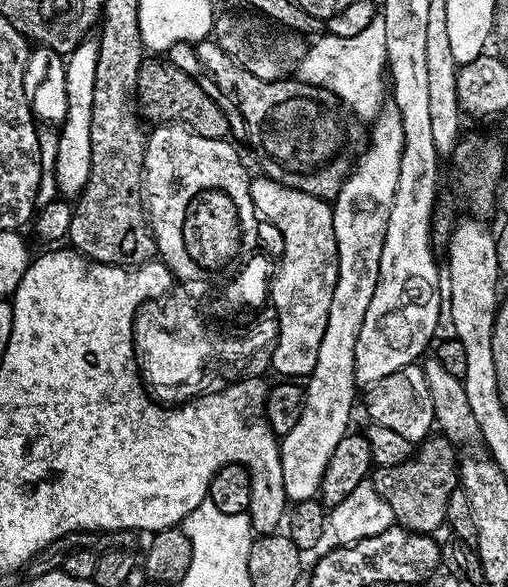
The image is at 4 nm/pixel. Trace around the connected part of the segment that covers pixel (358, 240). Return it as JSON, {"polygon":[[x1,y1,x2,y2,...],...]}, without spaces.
{"polygon":[[395,107,382,108,381,112,373,118,368,129,369,146,362,151,361,158,359,156,356,158,353,168,349,170,349,176,341,182,341,190,337,192,337,196,332,198,331,201,333,226,335,227,335,243,337,244,337,278,335,279,335,287,331,295,331,311,327,311,327,327,323,331,323,343,319,343,319,359,315,359,313,372,309,374,303,385,305,402,303,403,303,411,299,415,299,423,295,423,295,427,291,427,291,431,287,431,287,435,280,438,279,441,281,446,281,462,283,463,283,487,285,488,286,498,293,503,312,501,320,494,323,471,327,471,327,459,331,459,331,451,335,451,335,446,339,443,339,439,343,439,350,428,349,416,353,413,353,400,356,399,357,392,359,392,359,386,355,379,355,339,359,339,359,327,363,327,363,318,367,315,367,307,371,303,371,295,375,295,375,283,379,283,379,259,383,255,383,243,387,235,387,219,391,219,391,203,395,203,395,187,399,187,399,167,403,163,403,139,405,138,403,135,403,119,401,118,400,111]]}

